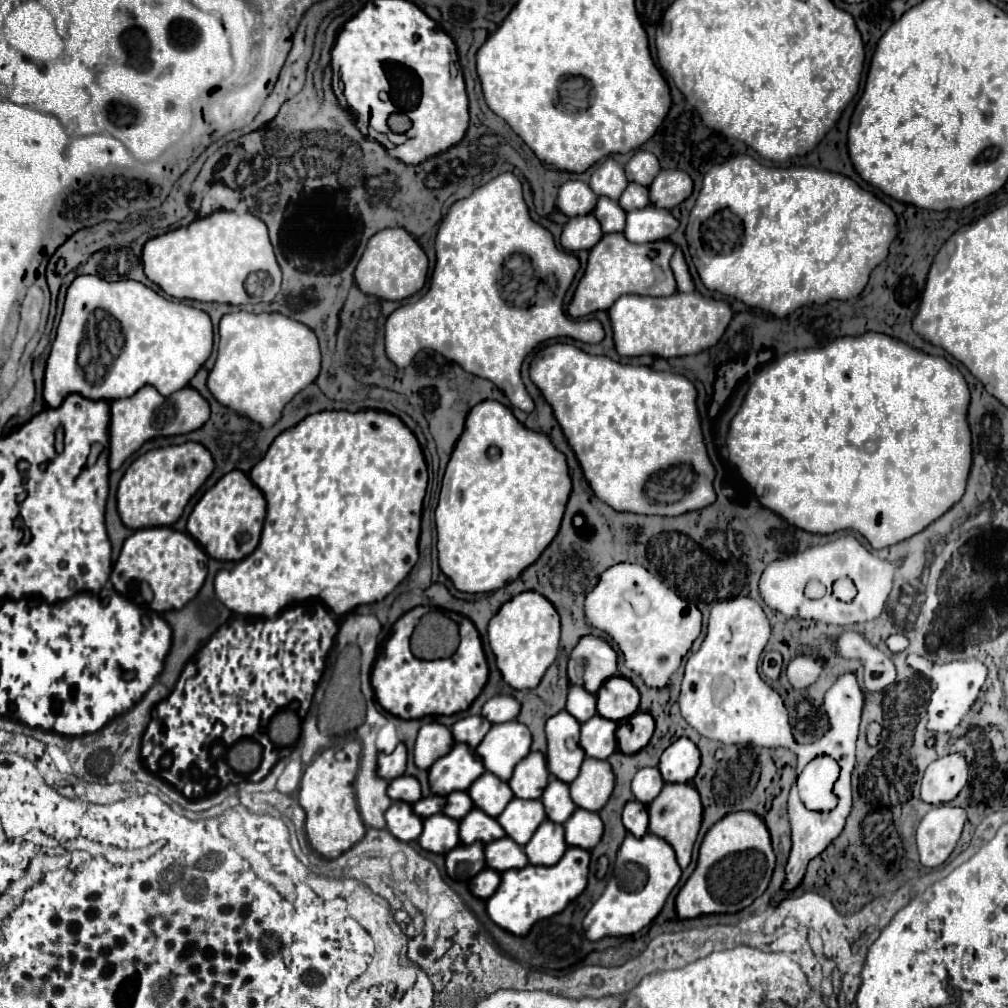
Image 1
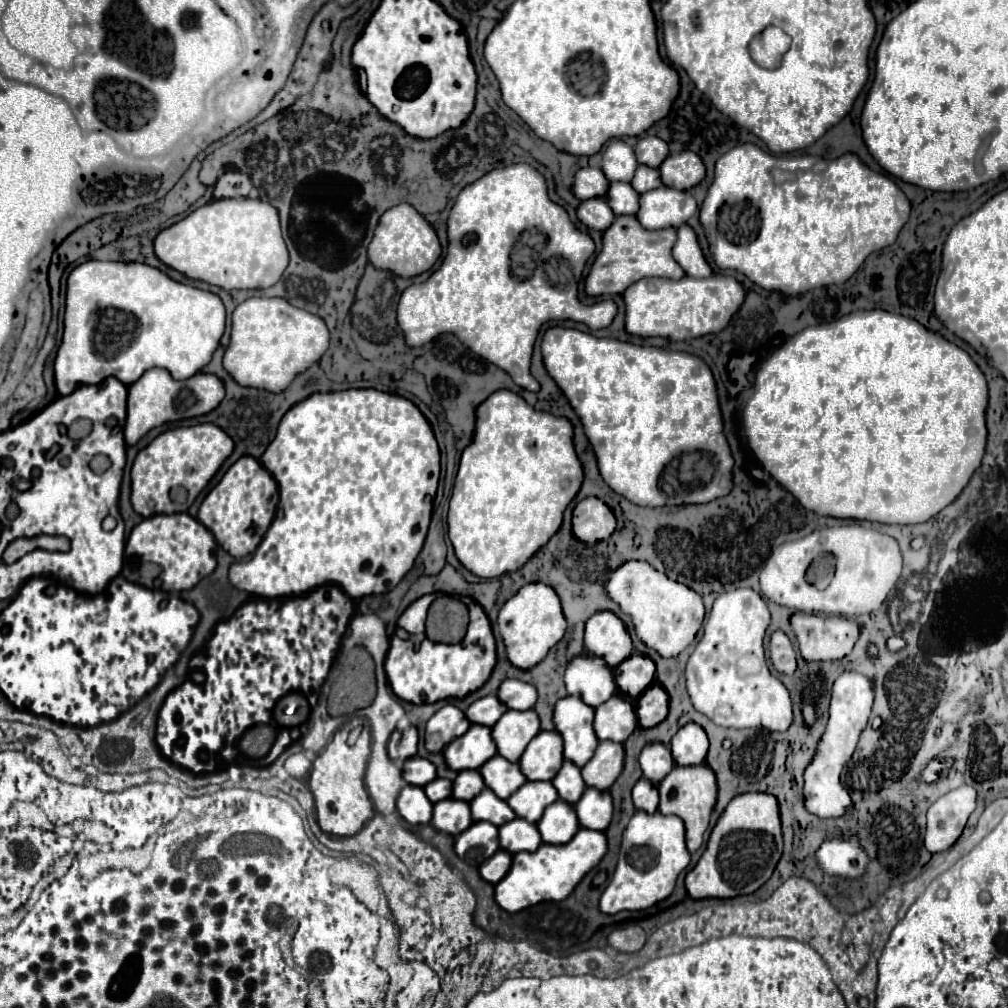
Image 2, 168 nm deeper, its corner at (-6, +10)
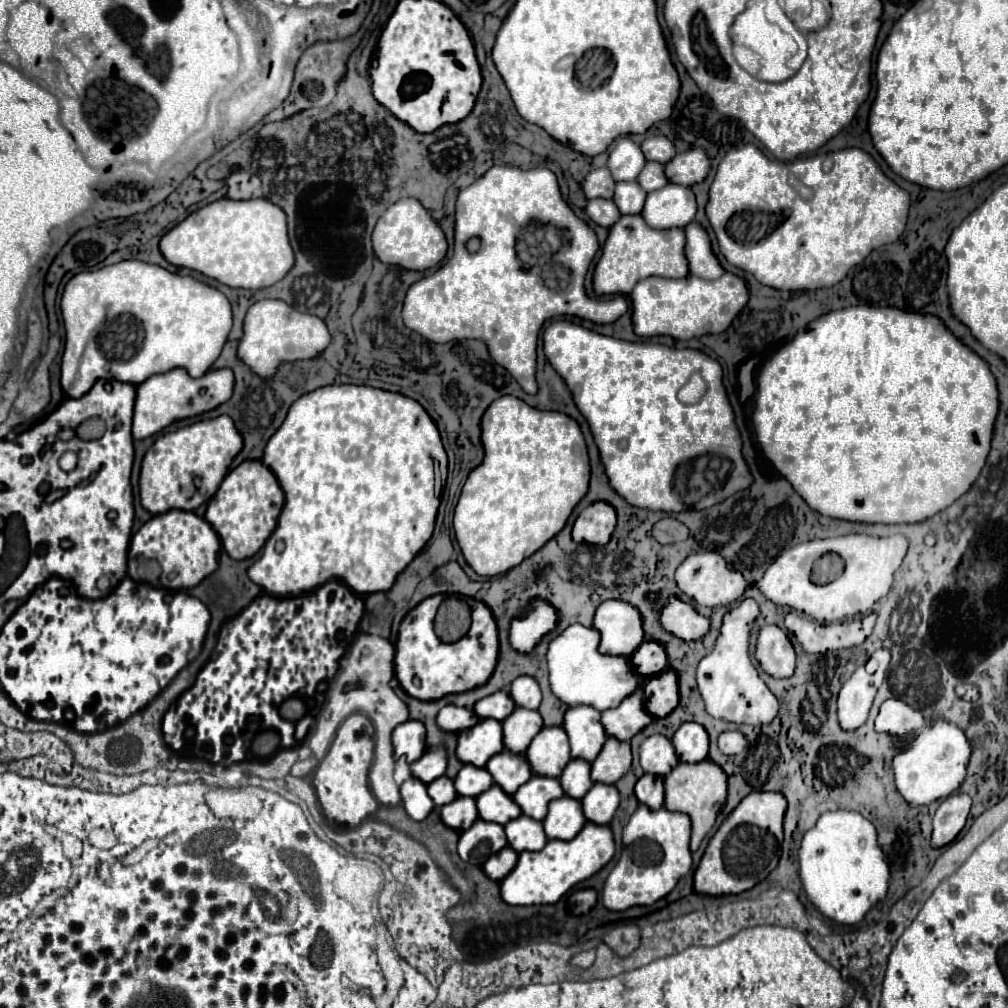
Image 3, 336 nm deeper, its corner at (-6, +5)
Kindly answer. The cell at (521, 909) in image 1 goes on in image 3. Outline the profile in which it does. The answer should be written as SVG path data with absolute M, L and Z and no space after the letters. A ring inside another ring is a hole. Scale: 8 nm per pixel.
M587 822L585 828L569 842L549 840L539 852L519 854L517 866L501 882L501 898L511 906L555 904L577 882L599 872L613 858L613 854L615 844L609 826L591 826L591 822Z

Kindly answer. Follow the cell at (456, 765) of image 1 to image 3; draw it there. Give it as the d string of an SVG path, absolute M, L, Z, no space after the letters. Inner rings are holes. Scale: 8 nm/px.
M493 718L479 720L457 738L457 758L461 764L483 768L487 760L499 752L503 752L503 730L501 722L495 722Z

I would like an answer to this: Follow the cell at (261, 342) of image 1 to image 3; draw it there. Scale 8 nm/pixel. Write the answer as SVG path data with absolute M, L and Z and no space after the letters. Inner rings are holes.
M259 300L245 314L243 338L239 340L237 358L245 362L257 376L273 378L281 364L295 360L311 360L319 356L329 346L329 342L331 336L321 318L297 312L283 300Z

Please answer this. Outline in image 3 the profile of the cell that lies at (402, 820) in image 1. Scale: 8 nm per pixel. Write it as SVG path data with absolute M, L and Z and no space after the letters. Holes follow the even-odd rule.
M409 778L401 784L401 798L403 798L403 808L409 814L409 818L417 822L425 820L435 808L435 804L431 802L427 794L427 786L423 786L423 782L419 782L417 778Z

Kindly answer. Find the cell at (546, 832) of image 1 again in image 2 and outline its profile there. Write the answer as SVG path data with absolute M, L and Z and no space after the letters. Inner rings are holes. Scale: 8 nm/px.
M557 799L545 809L537 827L545 843L563 845L571 841L571 837L579 831L579 819L575 817L575 807L567 805L567 801L563 799Z

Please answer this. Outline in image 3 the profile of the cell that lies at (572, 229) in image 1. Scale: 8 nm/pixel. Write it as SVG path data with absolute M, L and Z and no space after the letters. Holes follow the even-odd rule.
M593 198L587 202L585 206L585 214L599 226L603 228L611 228L617 220L619 220L619 210L613 204L613 200L605 200L605 198Z

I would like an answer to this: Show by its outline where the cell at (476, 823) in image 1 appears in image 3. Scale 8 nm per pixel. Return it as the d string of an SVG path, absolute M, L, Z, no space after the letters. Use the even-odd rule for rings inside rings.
M493 784L487 792L483 792L477 800L477 810L479 810L479 818L485 822L495 822L495 824L507 824L509 820L515 820L521 810L519 806L513 802L511 796L503 794L503 790Z

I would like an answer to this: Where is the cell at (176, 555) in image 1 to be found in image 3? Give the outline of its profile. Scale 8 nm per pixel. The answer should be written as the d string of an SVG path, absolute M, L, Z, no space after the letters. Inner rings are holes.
M169 510L165 514L153 516L133 536L129 546L129 572L133 578L137 578L137 568L143 560L157 560L161 566L159 584L163 588L189 590L217 570L219 548L219 536L207 520L199 518L193 512Z

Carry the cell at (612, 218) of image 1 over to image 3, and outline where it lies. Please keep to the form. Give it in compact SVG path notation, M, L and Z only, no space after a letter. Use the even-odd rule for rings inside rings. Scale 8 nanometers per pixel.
M619 182L615 188L613 202L621 214L639 214L645 204L643 190L639 190L637 182Z

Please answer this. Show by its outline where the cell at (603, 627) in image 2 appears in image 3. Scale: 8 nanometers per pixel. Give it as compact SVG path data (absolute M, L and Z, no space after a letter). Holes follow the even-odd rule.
M607 600L593 618L593 628L601 634L599 652L629 658L643 642L641 616L629 602Z

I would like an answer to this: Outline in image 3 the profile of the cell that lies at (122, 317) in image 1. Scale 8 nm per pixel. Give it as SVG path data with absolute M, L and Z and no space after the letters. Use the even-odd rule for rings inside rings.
M123 260L101 270L75 274L65 286L61 312L67 332L61 360L61 388L69 398L81 398L99 378L113 378L137 386L153 374L169 372L175 368L185 368L191 378L199 378L221 354L233 320L231 304L219 290L201 284L191 276L171 274L165 268L139 260Z

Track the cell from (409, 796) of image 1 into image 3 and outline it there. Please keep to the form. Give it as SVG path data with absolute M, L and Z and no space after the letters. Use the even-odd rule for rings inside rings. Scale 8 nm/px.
M435 748L425 752L419 760L411 764L411 774L419 778L423 784L431 784L435 778L443 776L447 768L447 756L443 748Z

